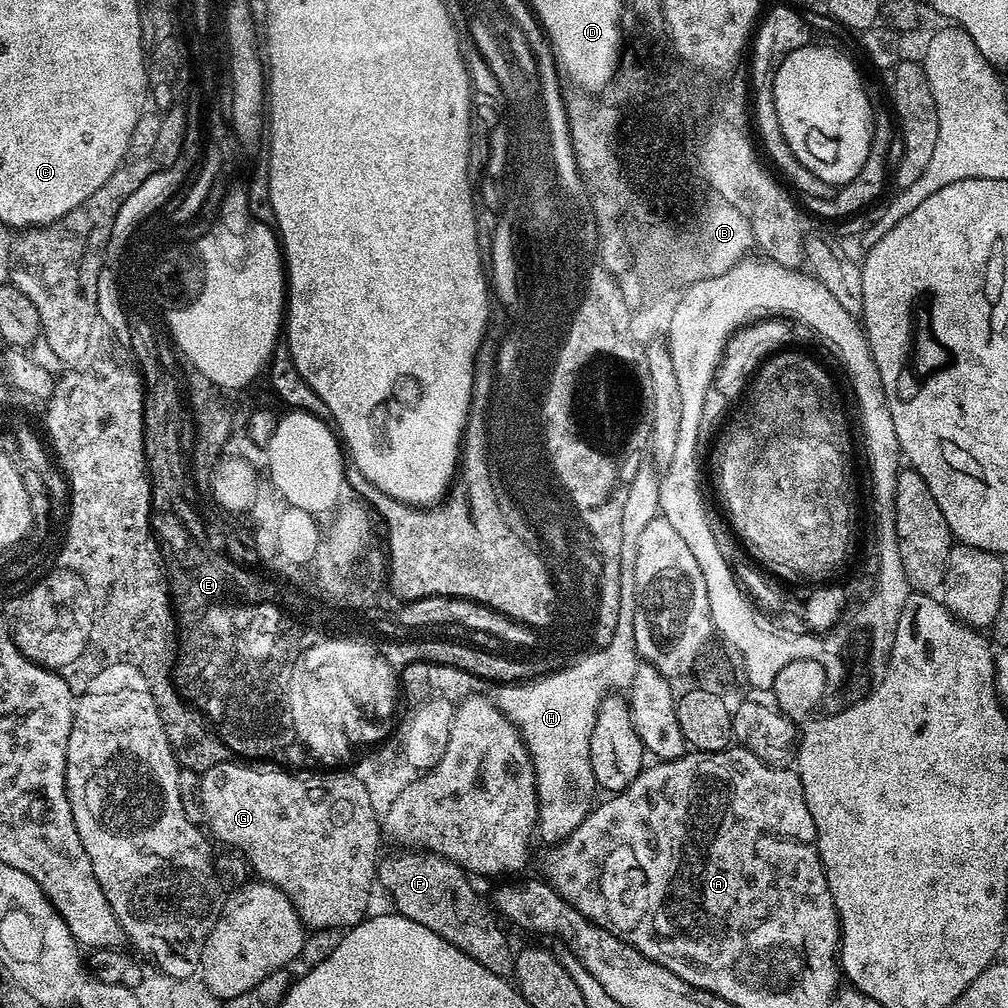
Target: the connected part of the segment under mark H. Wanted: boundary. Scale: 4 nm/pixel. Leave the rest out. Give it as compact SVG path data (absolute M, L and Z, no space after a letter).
M624 584L624 608L619 607L619 609L621 626L617 629L615 640L612 640L612 647L609 647L606 652L588 657L588 660L576 664L575 668L571 668L568 672L553 672L551 679L542 676L529 679L527 682L501 685L504 692L500 692L500 713L519 728L532 767L536 769L536 797L540 799L538 836L539 839L544 839L545 845L548 846L558 845L570 834L574 834L592 811L598 789L594 770L590 766L590 734L594 734L598 706L608 695L617 690L627 690L634 678L634 670L638 670L638 666L642 663L634 640L632 592L628 592L628 584Z

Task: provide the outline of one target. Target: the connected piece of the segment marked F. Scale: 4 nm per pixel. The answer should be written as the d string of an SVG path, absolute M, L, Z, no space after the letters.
M400 850L397 856L385 855L378 864L378 884L388 891L388 896L392 899L392 904L397 913L422 926L426 930L434 930L446 942L450 942L458 950L470 954L474 962L482 962L486 970L505 978L511 977L514 972L514 948L508 945L508 936L500 929L501 921L497 913L472 889L469 873L463 868L459 868L452 860L447 860L445 856L440 856L436 852L427 850Z

